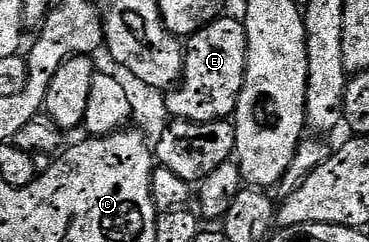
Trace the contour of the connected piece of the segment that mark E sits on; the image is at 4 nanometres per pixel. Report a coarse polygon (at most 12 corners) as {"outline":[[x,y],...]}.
{"outline":[[218,17],[187,42],[170,119],[237,113],[245,23]]}

